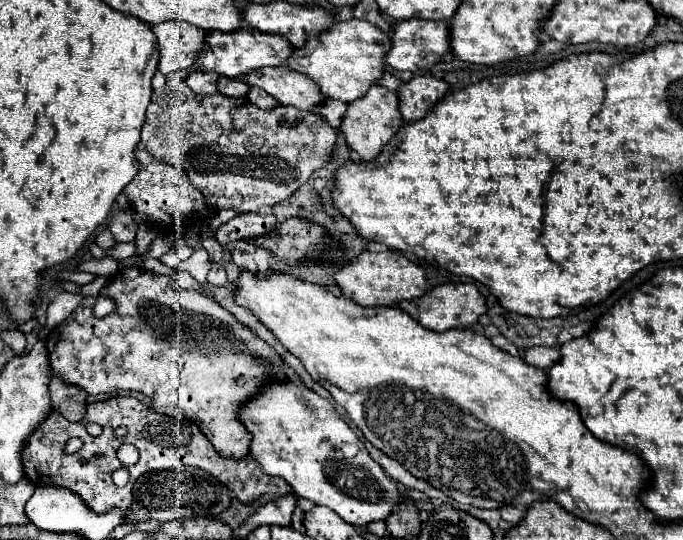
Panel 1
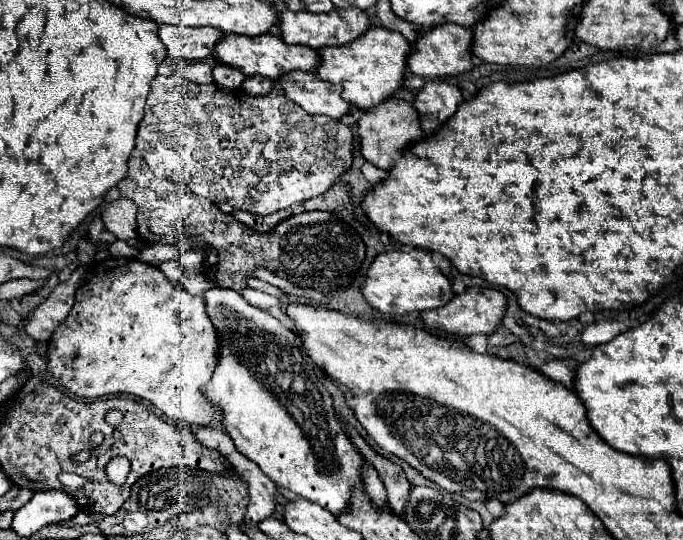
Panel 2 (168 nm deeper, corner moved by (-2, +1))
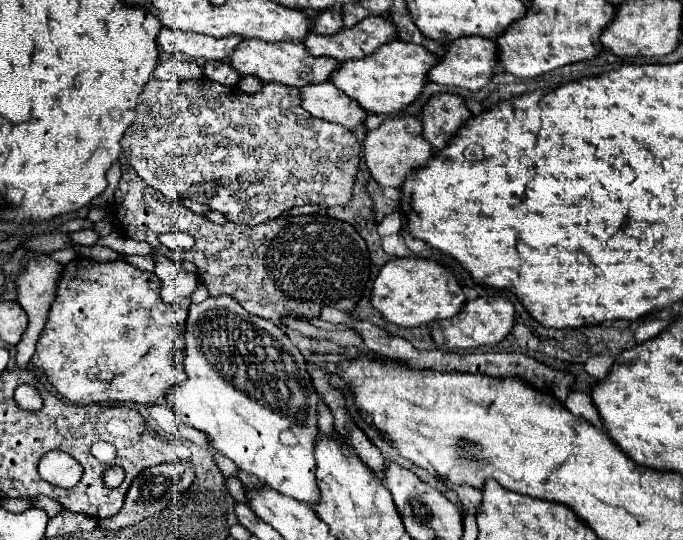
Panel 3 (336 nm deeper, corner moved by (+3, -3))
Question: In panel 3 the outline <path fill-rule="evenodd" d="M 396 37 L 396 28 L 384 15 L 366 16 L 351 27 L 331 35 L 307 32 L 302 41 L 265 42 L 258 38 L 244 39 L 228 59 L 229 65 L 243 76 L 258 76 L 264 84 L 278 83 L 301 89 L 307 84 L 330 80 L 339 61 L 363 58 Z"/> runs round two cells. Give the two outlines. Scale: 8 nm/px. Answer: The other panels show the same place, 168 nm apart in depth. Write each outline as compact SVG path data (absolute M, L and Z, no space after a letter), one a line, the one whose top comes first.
M379 15L366 16L354 26L341 28L331 35L307 32L302 43L311 56L344 61L363 58L395 37L395 26L387 16Z
M258 38L244 39L238 47L235 47L234 53L230 55L230 59L227 61L240 75L258 76L264 84L278 83L299 89L307 84L320 84L330 80L332 72L339 66L339 61L335 61L334 58L311 56L303 46L302 41L265 42L258 40Z

